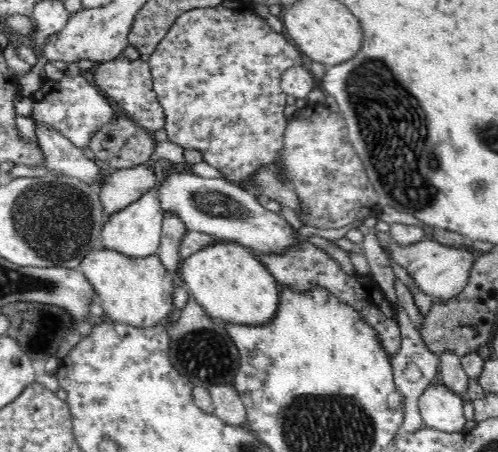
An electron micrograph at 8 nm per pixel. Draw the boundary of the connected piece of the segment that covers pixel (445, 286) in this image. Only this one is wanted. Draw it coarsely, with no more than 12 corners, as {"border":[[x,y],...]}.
{"border":[[377,236],[391,262],[418,288],[446,302],[462,292],[478,244],[402,245]]}

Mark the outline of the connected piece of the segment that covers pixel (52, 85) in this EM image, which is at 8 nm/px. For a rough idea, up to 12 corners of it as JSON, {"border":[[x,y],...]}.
{"border":[[66,70],[43,78],[31,118],[91,154],[116,115],[99,88]]}

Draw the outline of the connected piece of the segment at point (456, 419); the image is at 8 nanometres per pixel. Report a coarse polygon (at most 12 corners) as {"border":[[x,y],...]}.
{"border":[[444,385],[418,396],[424,424],[466,431],[465,399]]}

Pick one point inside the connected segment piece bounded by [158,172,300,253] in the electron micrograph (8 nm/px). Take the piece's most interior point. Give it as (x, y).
(219, 208)

